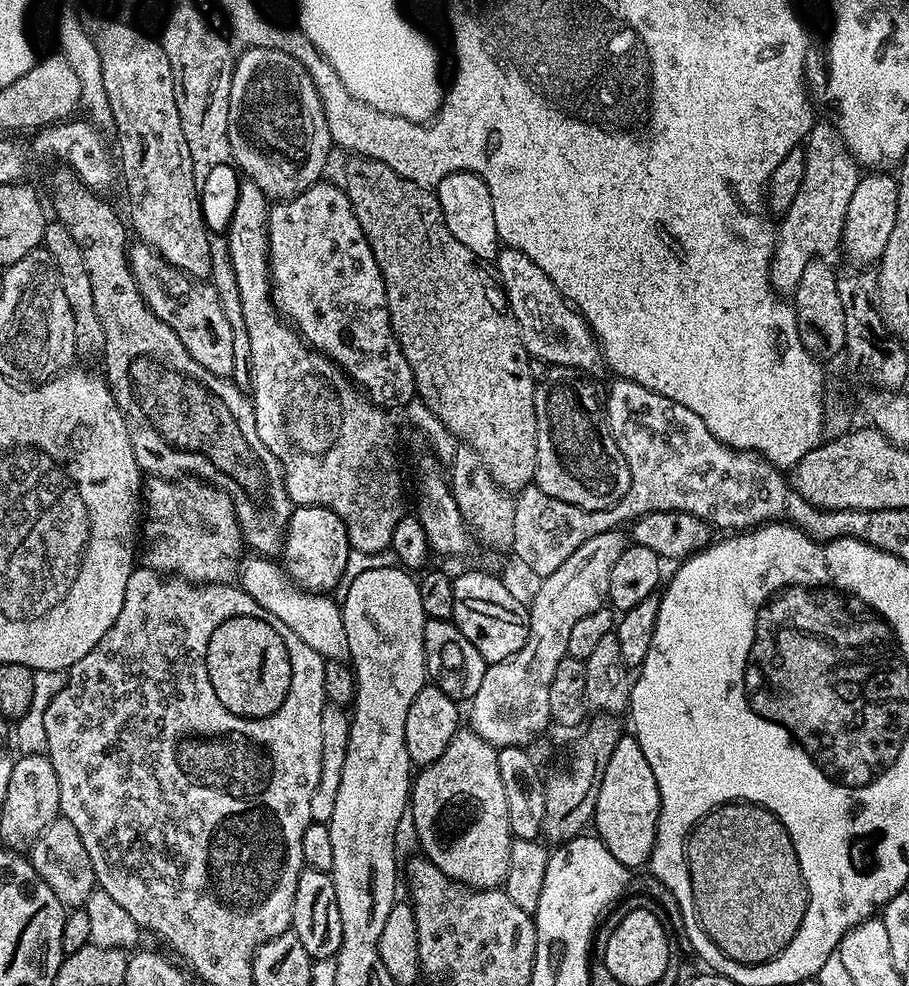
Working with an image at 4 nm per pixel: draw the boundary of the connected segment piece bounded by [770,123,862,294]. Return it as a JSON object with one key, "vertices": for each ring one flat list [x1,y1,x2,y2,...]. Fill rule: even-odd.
{"vertices":[[817,123,806,137,807,144,808,148,803,149,806,170,798,194,794,194,794,202,790,202,790,210,782,213,781,220,784,221,778,224,776,248,772,252,770,284,780,294,796,289,811,260,841,247,840,235,846,222,846,210,850,210,854,186,858,186,862,175,856,159,831,123]]}

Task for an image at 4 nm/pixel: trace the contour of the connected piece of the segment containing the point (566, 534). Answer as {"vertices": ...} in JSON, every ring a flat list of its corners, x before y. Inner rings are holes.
{"vertices":[[535,484,520,490,515,497,514,542,512,552,538,578,549,576,574,554,582,542,595,533,604,533,600,524,608,520,604,510,584,512,580,507,550,498]]}

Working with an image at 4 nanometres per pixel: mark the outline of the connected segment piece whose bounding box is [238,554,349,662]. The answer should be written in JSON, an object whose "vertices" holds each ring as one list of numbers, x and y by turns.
{"vertices":[[252,554,249,557,248,561,245,559,239,565,238,587,246,594,250,594,250,598,254,598,254,602,258,602,262,610,270,610,270,614,274,614,280,622,289,626,302,642,310,646,325,661,349,661,349,639,346,638,341,605,331,595,308,592,291,583,279,563,259,554]]}

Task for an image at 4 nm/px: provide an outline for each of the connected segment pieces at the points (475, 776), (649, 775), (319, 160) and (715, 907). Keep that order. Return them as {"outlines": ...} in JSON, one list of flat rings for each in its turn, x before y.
{"outlines":[[[457,731,442,758,423,765,415,773,410,789,410,814,414,818,419,851,430,862,434,862,442,874,473,890,500,888,503,885,506,870,510,870,510,846,514,837,506,814,502,777,498,771,498,749,483,740,477,732]],[[621,735,595,793,595,835,623,868,643,869,651,861,658,834,660,795,658,782,654,782,654,770,650,770,650,762,646,762,646,754,642,754,642,746,638,746,635,735]],[[245,47,244,53,236,56,236,69,234,70,234,78,230,86,230,114,228,115,228,137,230,138,230,150,232,151,233,161,241,173,247,179,252,180,261,190,267,194,269,201,276,202,281,200,289,200,298,194,305,192,311,184,317,183,321,179,320,176,324,172,324,167,328,164,328,155,334,152,334,145,330,138,330,126,326,126,326,114,324,113,324,103,318,94,318,90,314,86,314,82,310,78,310,74,306,70,306,66,302,66,302,62,298,62,298,58,294,58,290,54,286,54,282,50,274,50,273,48,250,48]],[[733,802,715,808,696,823,688,836,688,869,692,904,717,949,739,964,761,964,774,958,798,934,808,905,808,887,798,866,794,842,782,822,760,804]]]}

